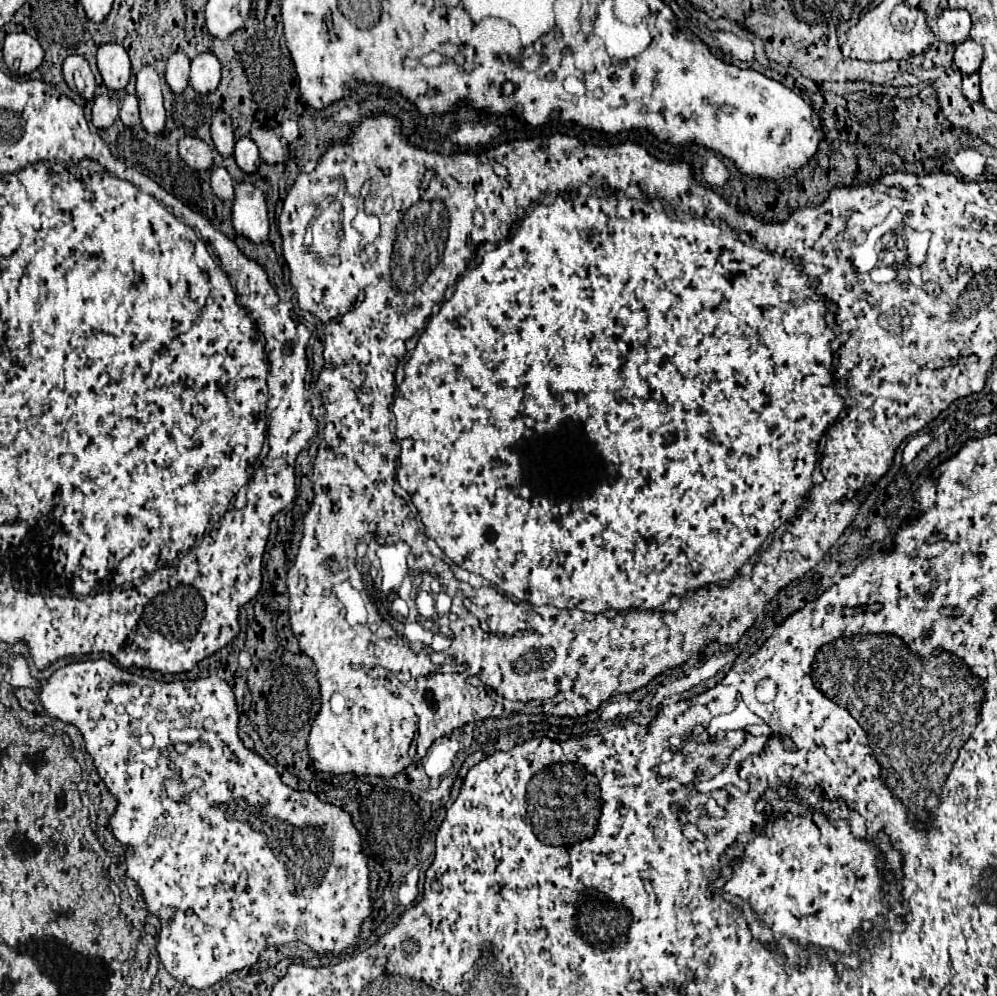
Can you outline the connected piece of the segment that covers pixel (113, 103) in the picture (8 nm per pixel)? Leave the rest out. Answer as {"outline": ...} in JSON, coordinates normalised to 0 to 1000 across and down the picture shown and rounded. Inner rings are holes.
{"outline":[[[97,95],[93,99],[93,113],[91,113],[91,121],[97,130],[107,130],[115,123],[115,119],[119,117],[119,107],[121,101],[113,99],[109,95]]]}

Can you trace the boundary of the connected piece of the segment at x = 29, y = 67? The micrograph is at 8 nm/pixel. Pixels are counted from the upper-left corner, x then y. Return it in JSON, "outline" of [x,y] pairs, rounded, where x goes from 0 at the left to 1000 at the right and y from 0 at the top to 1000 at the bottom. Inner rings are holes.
{"outline":[[[9,33],[3,45],[3,57],[11,71],[19,75],[35,71],[43,61],[43,49],[37,39],[27,33]],[[15,61],[19,61],[19,69],[15,69]]]}

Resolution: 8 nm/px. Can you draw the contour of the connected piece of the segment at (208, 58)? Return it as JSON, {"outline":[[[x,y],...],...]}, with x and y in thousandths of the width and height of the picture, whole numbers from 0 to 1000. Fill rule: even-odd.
{"outline":[[[202,53],[192,61],[190,85],[198,93],[212,93],[218,89],[222,79],[222,63],[214,53]]]}

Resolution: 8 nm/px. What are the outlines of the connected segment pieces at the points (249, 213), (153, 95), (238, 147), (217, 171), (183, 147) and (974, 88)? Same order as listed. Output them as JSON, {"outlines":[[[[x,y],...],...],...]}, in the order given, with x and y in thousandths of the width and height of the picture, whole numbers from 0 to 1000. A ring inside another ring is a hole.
{"outlines":[[[[242,182],[236,186],[234,228],[238,236],[246,236],[256,244],[264,244],[270,236],[266,196],[250,182]]],[[[143,65],[143,69],[135,77],[137,77],[137,97],[143,128],[149,134],[161,134],[165,128],[165,109],[163,109],[159,75],[151,65]]],[[[242,138],[238,144],[236,144],[236,154],[234,154],[238,166],[246,172],[246,174],[254,174],[258,172],[262,160],[260,160],[260,150],[258,146],[250,140],[250,138]]],[[[226,168],[212,170],[212,190],[220,200],[234,200],[234,180]]],[[[184,138],[180,142],[180,156],[192,170],[198,170],[198,172],[212,170],[214,166],[212,150],[200,138]]],[[[982,73],[966,75],[966,95],[972,101],[982,101],[984,99],[984,89],[982,89]]]]}

